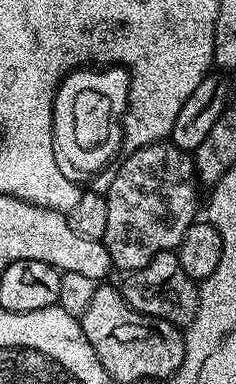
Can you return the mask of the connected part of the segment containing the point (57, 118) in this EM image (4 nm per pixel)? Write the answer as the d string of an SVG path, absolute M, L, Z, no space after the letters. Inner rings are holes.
M74 66L70 71L70 80L66 80L58 89L54 89L51 99L52 122L56 124L56 136L58 140L54 140L58 146L56 154L58 160L67 162L67 167L71 175L76 177L78 172L84 174L92 174L94 180L98 182L98 178L116 162L116 154L122 152L122 144L114 145L114 138L118 136L118 128L124 124L124 120L128 120L128 100L126 100L126 78L122 72L108 72L108 74L84 74L80 76L78 68ZM83 130L93 130L96 134L107 134L105 142L72 142L72 134L80 134Z

